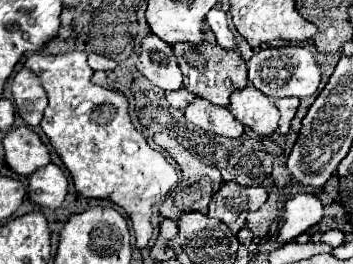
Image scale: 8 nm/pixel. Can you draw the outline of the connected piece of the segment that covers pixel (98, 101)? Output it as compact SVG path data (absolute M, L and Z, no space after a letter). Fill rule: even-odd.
M35 52L35 54L27 56L23 66L27 66L33 74L37 74L41 78L41 86L45 88L45 92L49 96L49 106L45 108L41 128L47 134L55 152L61 156L65 168L69 170L75 190L85 198L111 200L117 206L121 206L133 222L133 230L135 230L135 238L137 238L135 246L145 248L149 244L149 238L153 232L151 208L155 202L161 200L161 196L167 196L171 186L177 182L177 170L163 158L163 154L159 154L157 150L153 150L147 144L147 140L141 132L135 130L135 126L131 124L131 118L127 114L129 104L127 104L125 94L121 94L117 90L107 90L107 88L95 86L91 82L93 70L87 64L87 52L69 52L69 54L59 54L59 56Z

